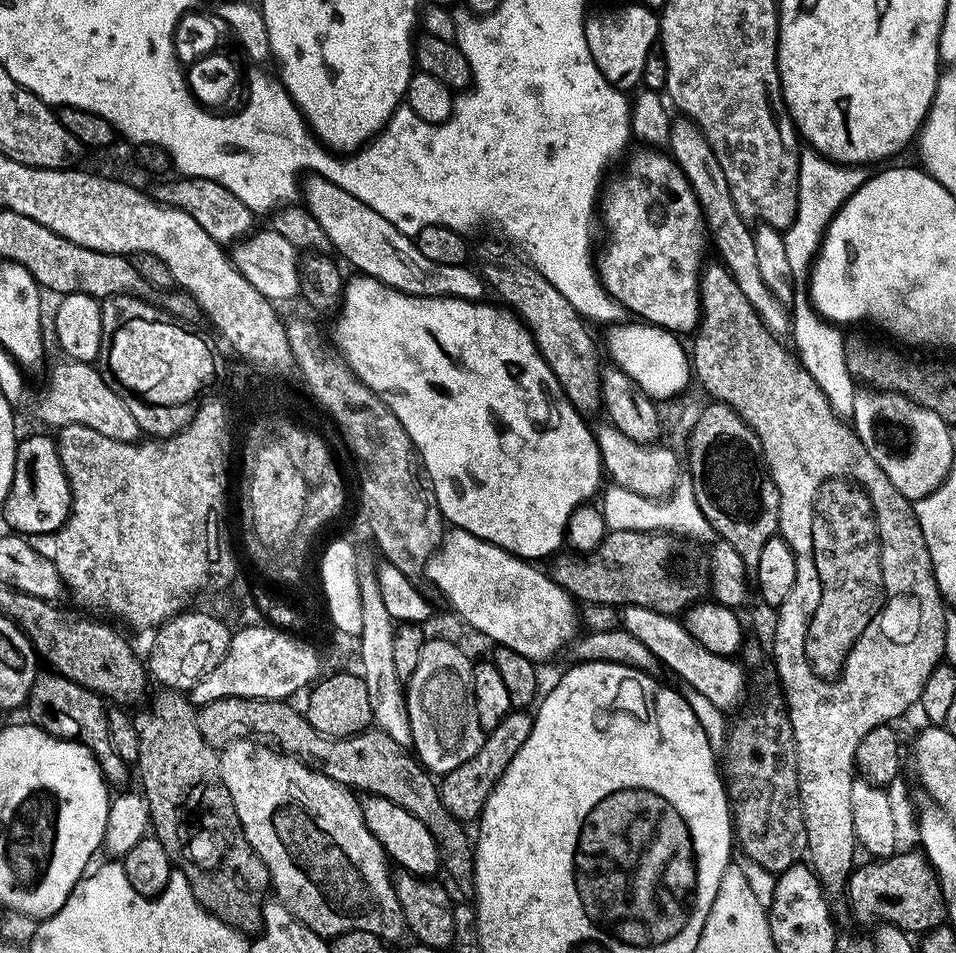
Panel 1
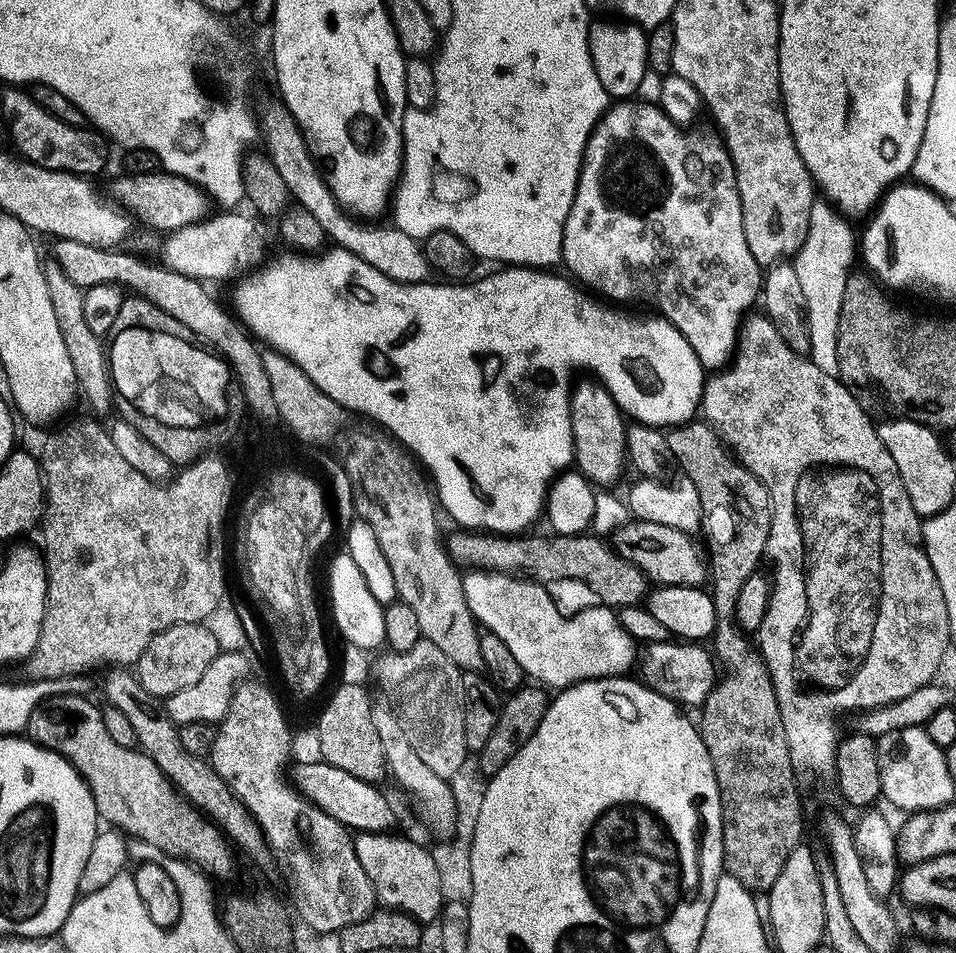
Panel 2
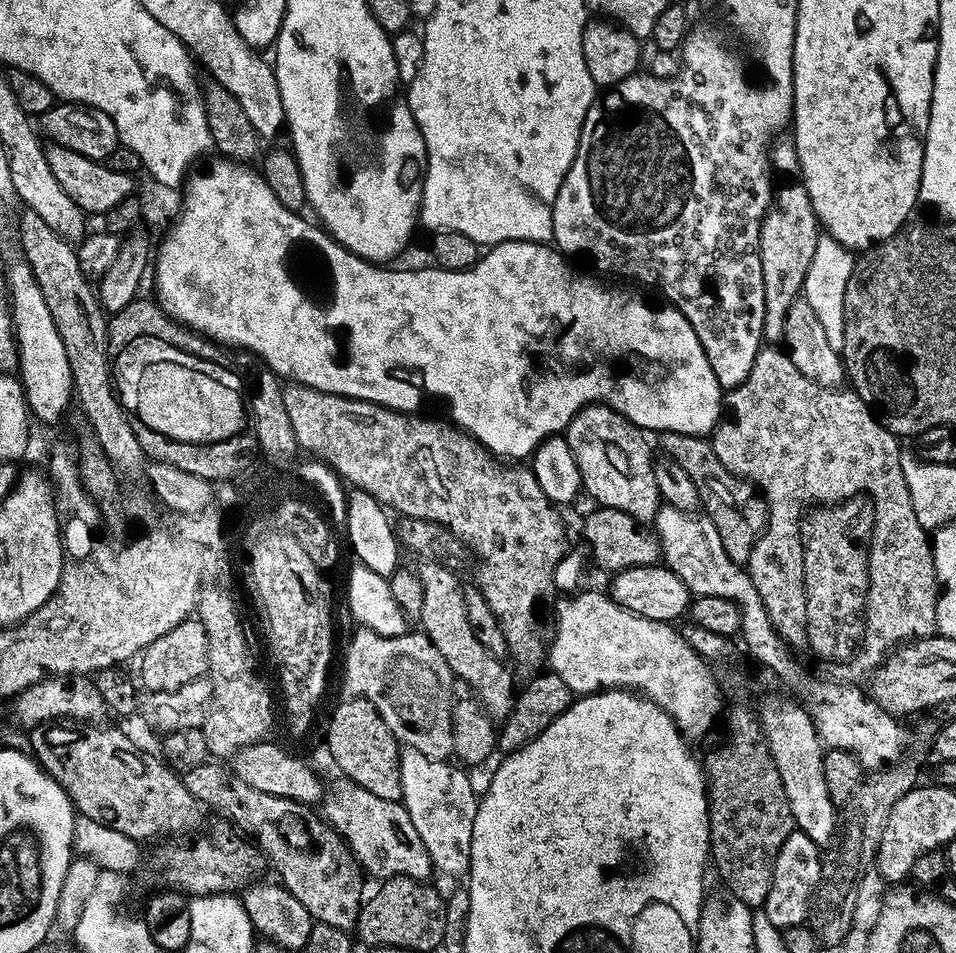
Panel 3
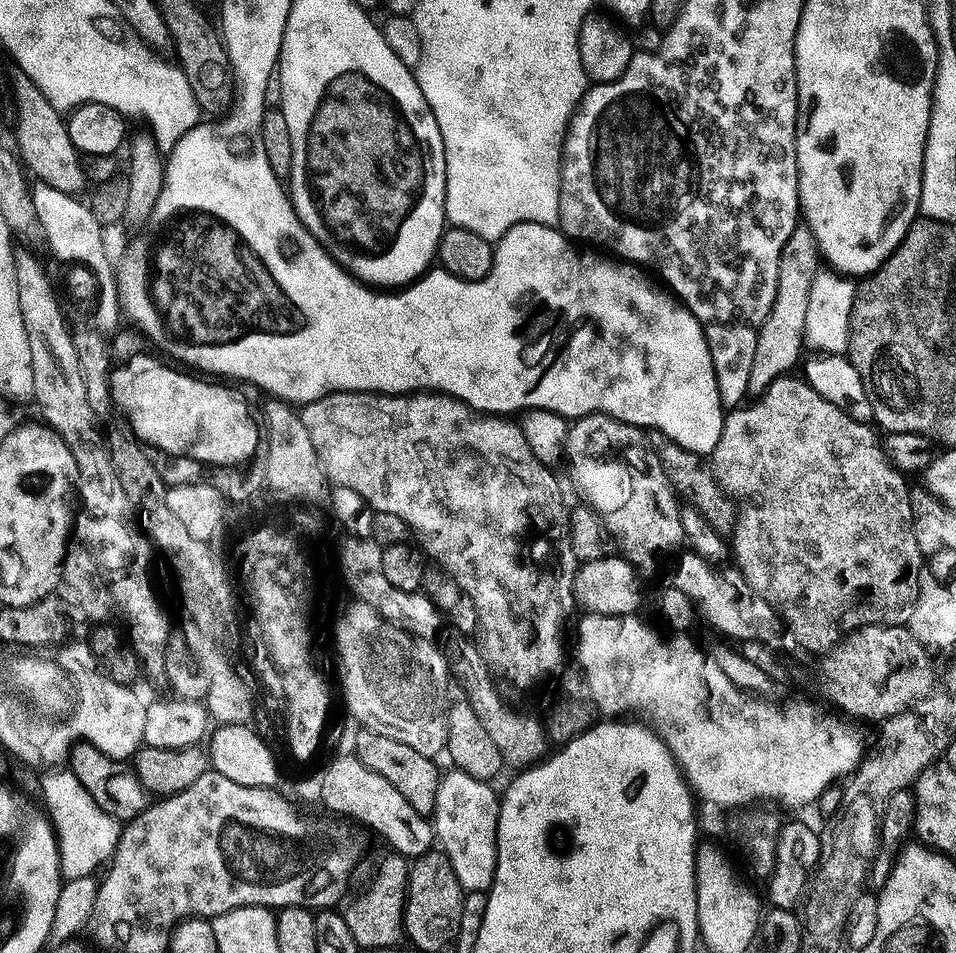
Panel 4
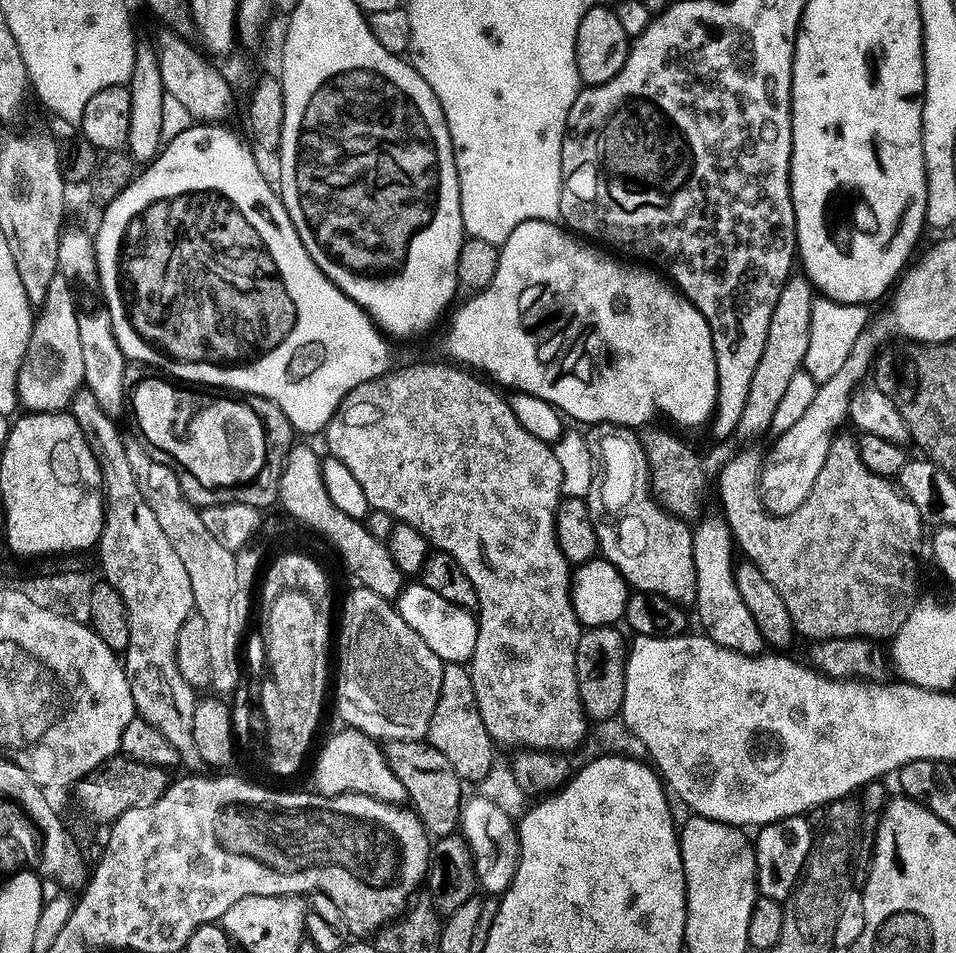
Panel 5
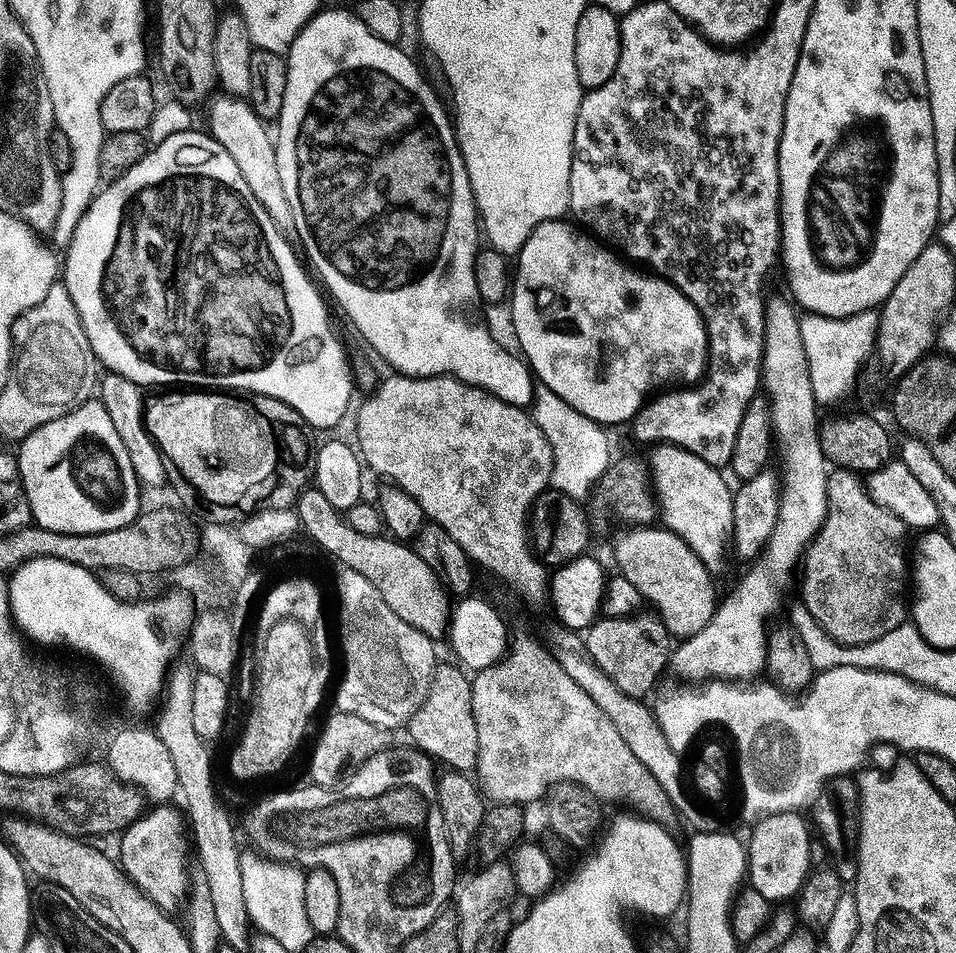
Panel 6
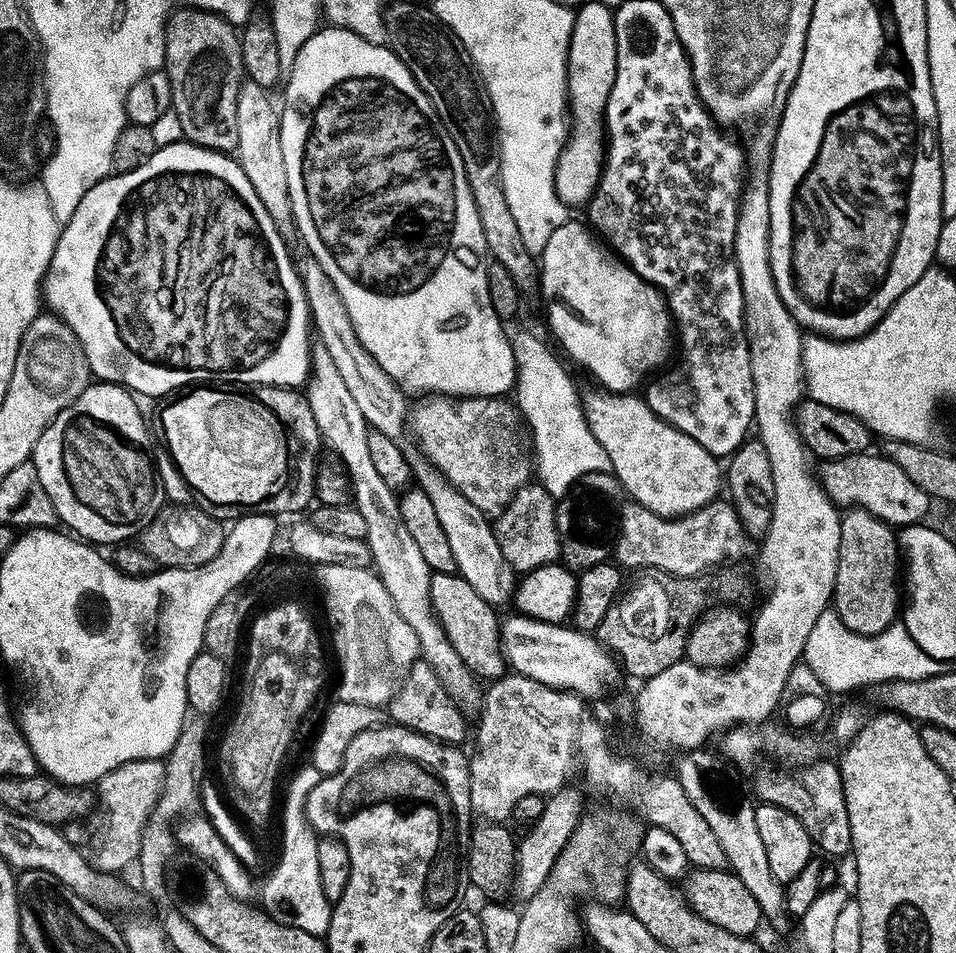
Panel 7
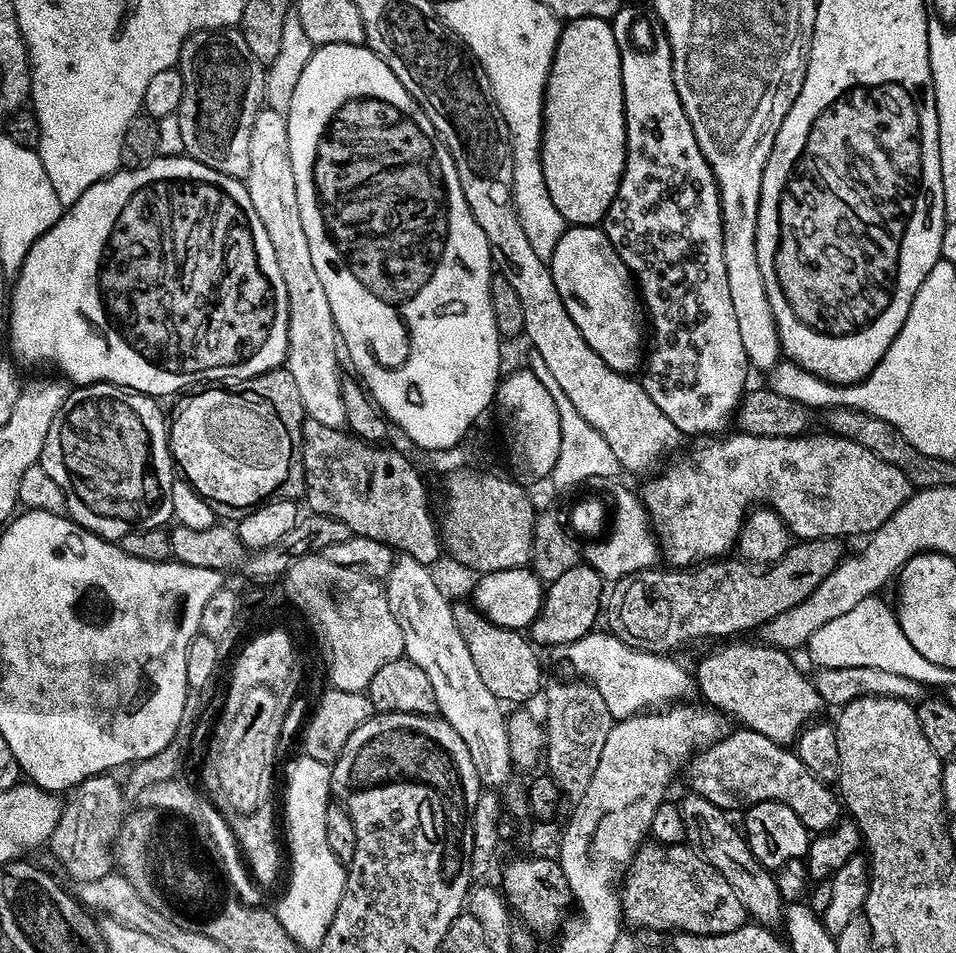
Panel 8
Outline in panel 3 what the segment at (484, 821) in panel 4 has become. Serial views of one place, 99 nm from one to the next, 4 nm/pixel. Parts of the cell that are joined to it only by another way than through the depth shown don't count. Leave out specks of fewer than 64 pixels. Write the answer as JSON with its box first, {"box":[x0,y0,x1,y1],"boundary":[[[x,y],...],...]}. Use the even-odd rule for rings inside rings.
{"box":[400,748,481,877],"boundary":[[[404,748],[400,753],[400,769],[402,770],[402,790],[404,809],[410,814],[410,822],[418,829],[422,842],[426,842],[426,850],[432,859],[433,869],[444,876],[467,877],[472,870],[472,843],[474,842],[474,822],[478,818],[481,797],[476,796],[476,788],[469,773],[463,767],[452,762],[431,760],[413,748]]]}

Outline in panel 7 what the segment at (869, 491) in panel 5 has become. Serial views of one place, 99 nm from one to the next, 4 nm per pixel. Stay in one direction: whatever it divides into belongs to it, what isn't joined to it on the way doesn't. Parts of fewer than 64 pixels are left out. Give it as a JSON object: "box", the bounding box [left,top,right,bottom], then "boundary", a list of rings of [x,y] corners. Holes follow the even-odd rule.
{"box":[834,510,902,636],"boundary":[[[852,510],[843,517],[834,610],[859,636],[877,636],[897,623],[902,612],[902,549],[897,533],[868,512]]]}

